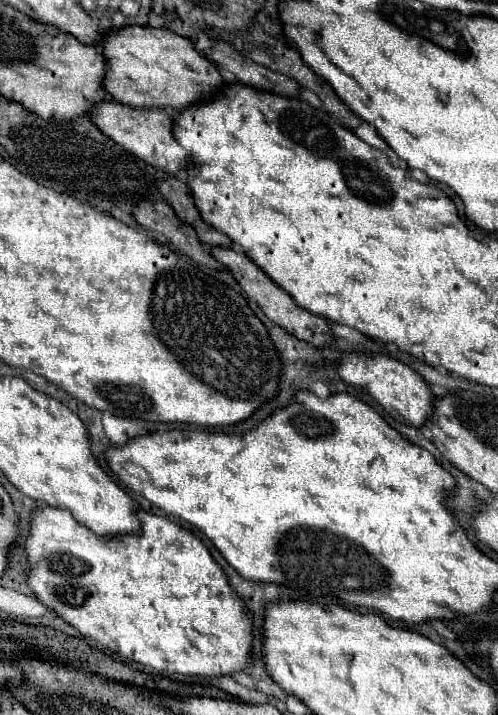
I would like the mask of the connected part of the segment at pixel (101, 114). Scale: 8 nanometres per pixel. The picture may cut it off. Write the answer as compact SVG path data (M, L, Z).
M105 98L97 102L97 106L89 108L87 118L115 144L119 144L123 150L135 154L139 160L149 162L155 168L161 168L169 174L181 170L187 166L187 154L181 150L181 146L175 142L171 134L171 116L165 110L141 110L141 108L131 108L125 104L119 104L111 98Z

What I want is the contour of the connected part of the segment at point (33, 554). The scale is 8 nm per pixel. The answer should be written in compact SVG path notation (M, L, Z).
M55 506L33 508L23 552L29 562L27 584L37 600L85 638L153 670L197 676L225 676L243 670L249 664L251 618L229 588L221 566L211 558L205 544L179 524L143 510L137 512L137 518L141 522L137 534L109 538L93 534L67 510Z

